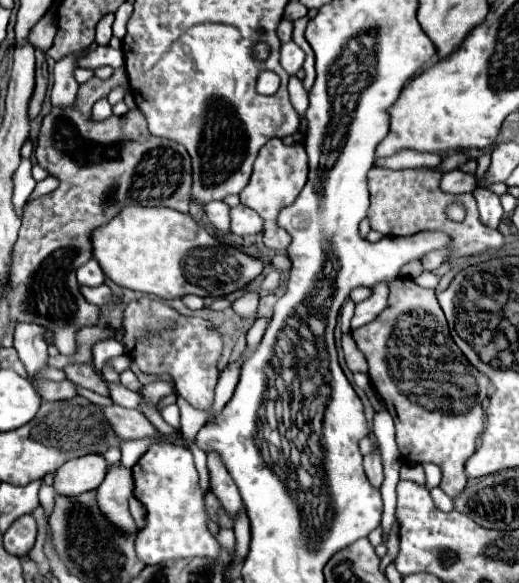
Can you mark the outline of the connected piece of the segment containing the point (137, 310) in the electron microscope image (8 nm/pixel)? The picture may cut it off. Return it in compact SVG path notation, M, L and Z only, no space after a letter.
M141 297L133 299L123 311L123 339L129 355L139 369L149 375L169 375L177 393L197 409L209 409L213 403L213 389L219 379L217 363L223 351L223 339L217 325L201 317L179 315L173 307Z

